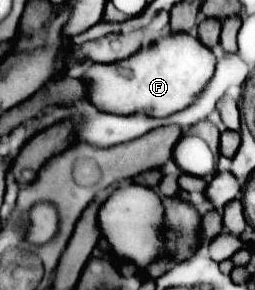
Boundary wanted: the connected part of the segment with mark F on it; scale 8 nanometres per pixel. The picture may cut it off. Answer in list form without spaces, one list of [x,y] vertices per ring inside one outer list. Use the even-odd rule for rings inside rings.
[[[170,31],[120,61],[120,67],[132,69],[132,77],[122,77],[114,67],[92,63],[80,79],[86,83],[86,99],[100,111],[118,115],[140,111],[152,117],[168,117],[194,101],[212,77],[214,65],[214,53],[198,37],[184,31]]]

